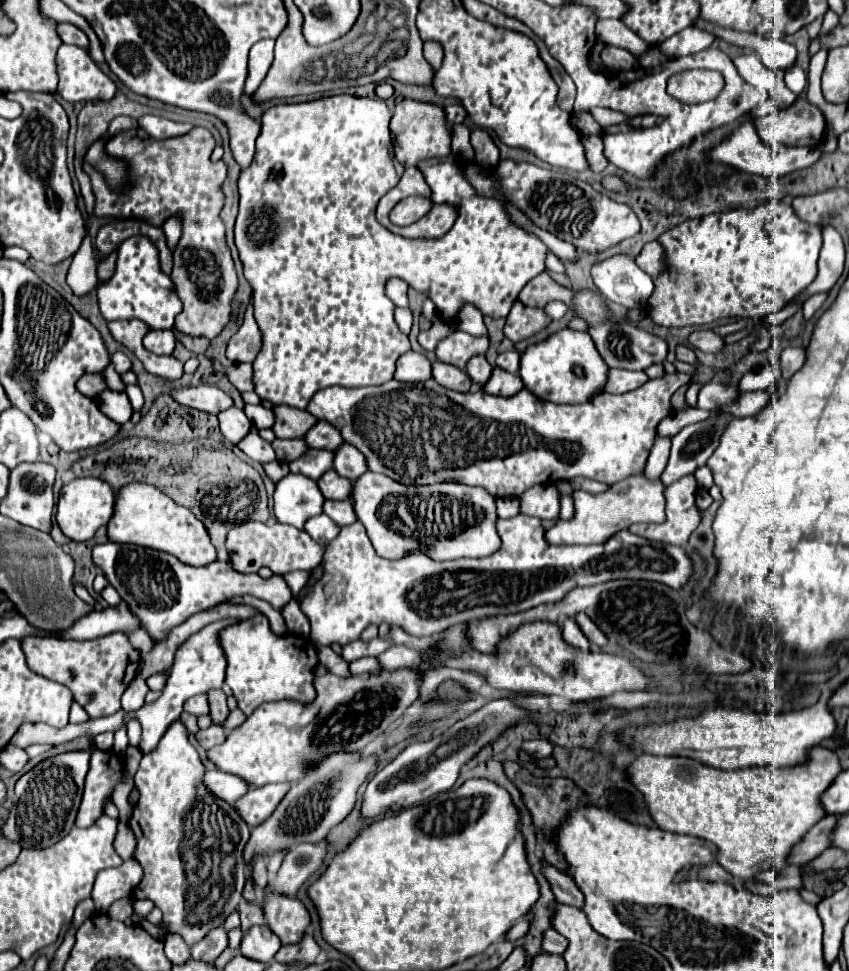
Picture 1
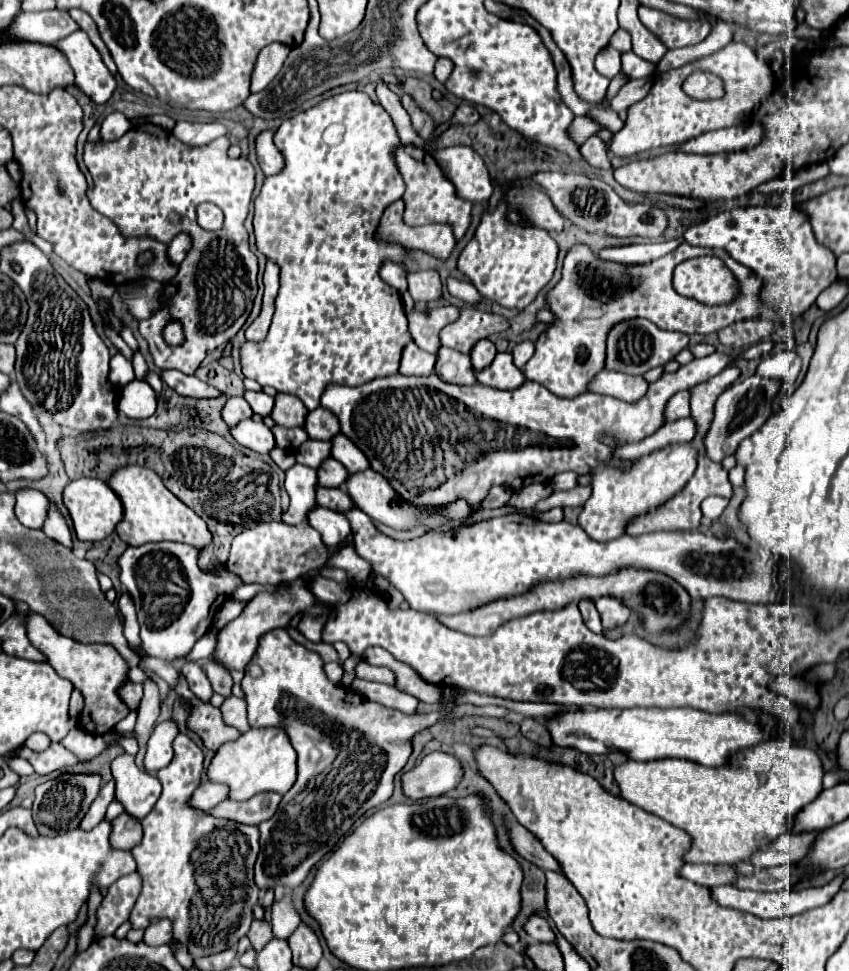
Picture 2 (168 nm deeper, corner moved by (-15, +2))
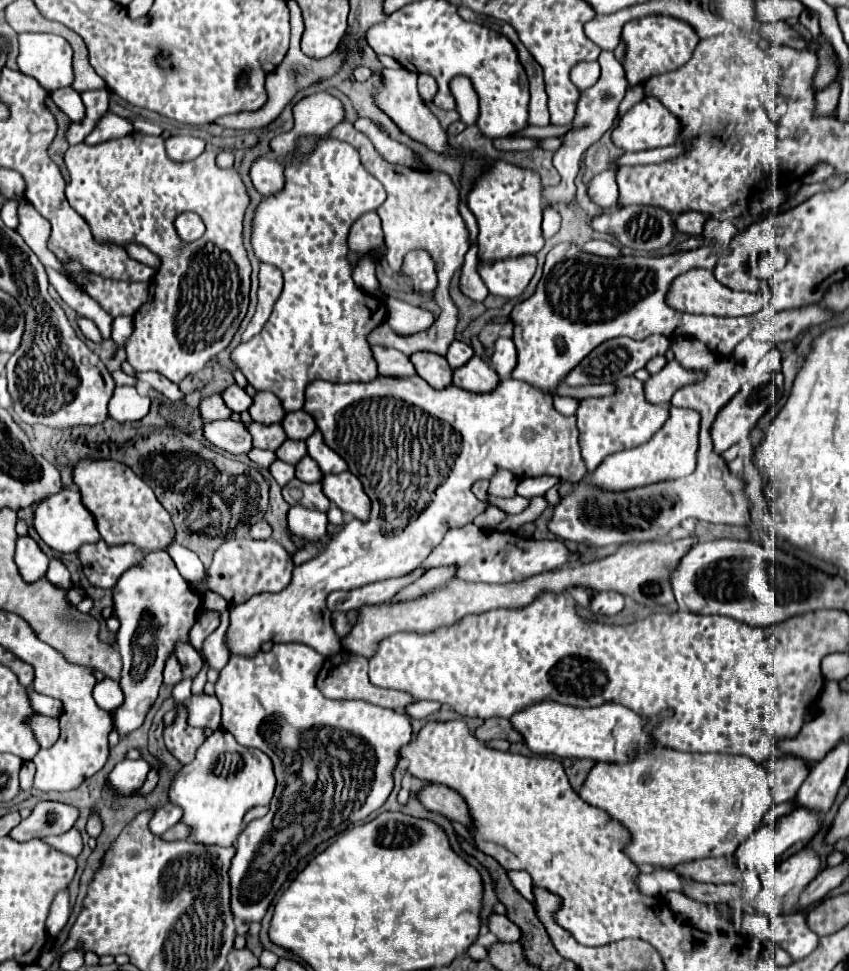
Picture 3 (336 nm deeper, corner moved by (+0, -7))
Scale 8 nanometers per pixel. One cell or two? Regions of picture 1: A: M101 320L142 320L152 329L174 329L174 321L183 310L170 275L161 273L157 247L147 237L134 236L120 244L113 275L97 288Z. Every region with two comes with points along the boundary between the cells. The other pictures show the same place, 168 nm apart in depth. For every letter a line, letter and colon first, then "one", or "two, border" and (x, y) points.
A: one

